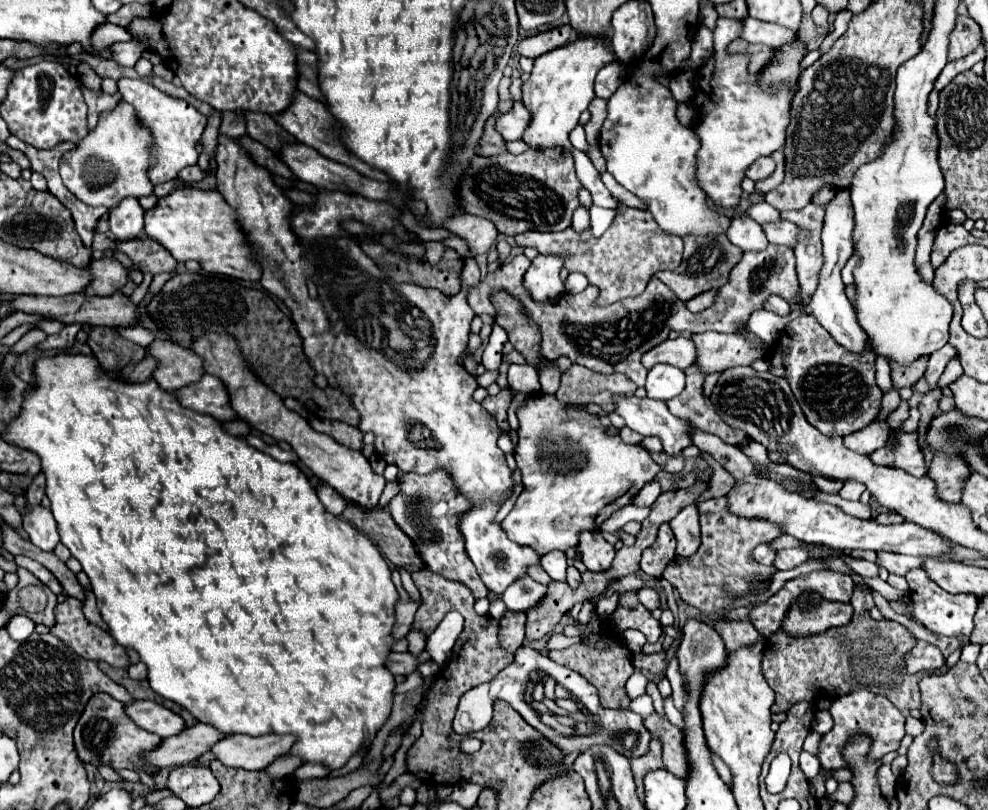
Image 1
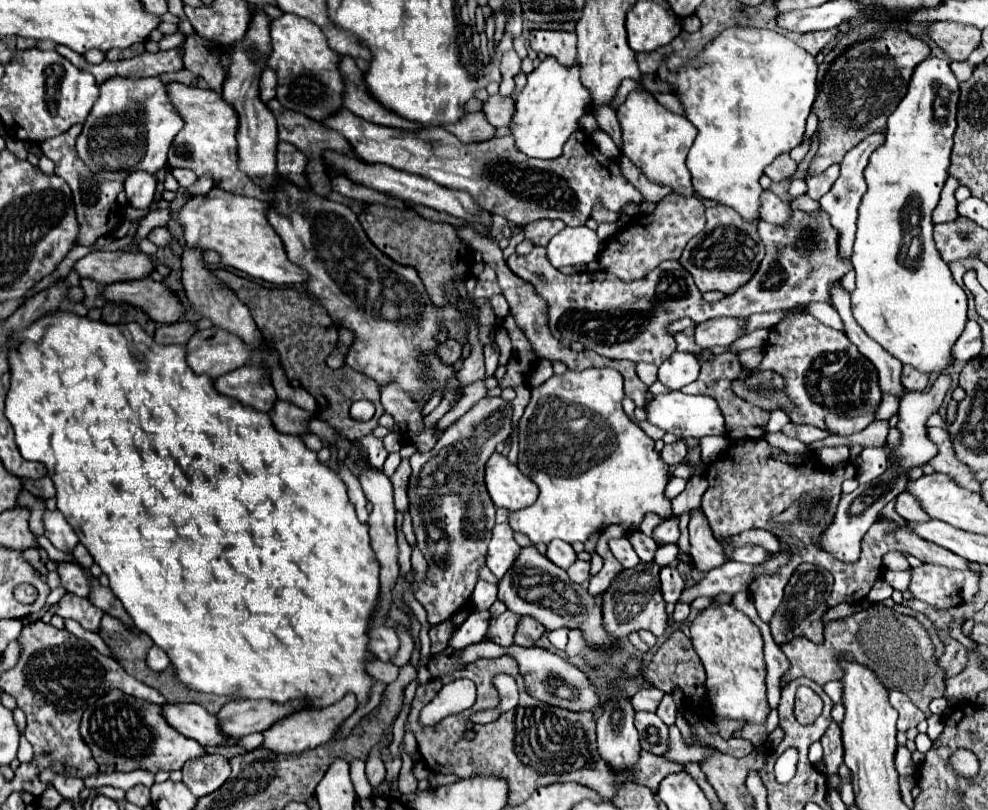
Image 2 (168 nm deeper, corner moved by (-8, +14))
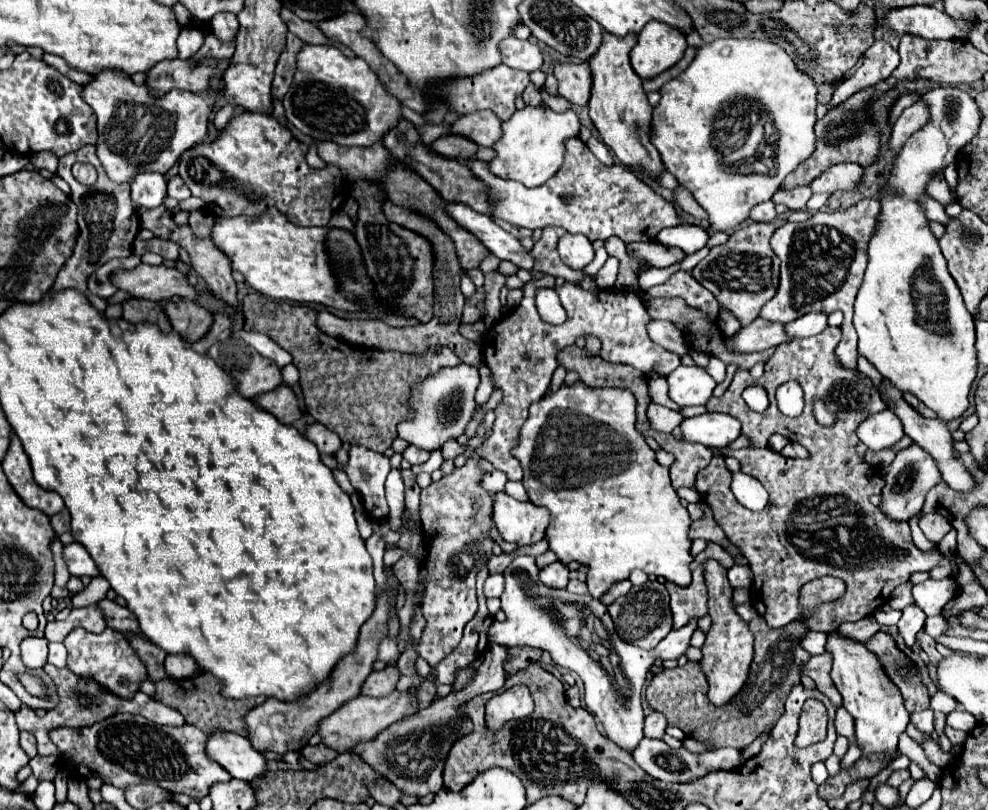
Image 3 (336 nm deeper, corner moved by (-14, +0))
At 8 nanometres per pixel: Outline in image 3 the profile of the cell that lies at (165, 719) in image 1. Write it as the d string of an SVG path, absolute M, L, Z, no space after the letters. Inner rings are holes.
M215 732L209 736L207 754L211 760L219 762L233 778L245 782L255 782L267 772L267 760L263 754L257 752L247 738L235 736L231 732Z

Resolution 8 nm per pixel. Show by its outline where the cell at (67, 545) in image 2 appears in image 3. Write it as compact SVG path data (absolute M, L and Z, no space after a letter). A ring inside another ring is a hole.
M73 542L73 544L65 546L65 562L69 566L71 576L77 576L77 578L81 578L81 576L95 578L95 576L99 576L97 564L93 562L89 552L79 542Z

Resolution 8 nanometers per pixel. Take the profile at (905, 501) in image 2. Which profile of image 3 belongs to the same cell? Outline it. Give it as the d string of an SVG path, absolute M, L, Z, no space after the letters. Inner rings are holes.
M921 514L919 528L927 536L927 540L937 544L951 530L951 524L949 524L949 520L945 516L939 516L939 514Z

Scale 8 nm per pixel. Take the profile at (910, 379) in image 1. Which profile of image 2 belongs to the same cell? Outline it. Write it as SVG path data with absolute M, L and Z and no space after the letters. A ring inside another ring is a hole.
M903 366L903 372L901 372L901 384L907 388L907 390L913 390L913 392L923 392L923 388L929 384L929 376L925 372L919 372L917 368L913 366Z

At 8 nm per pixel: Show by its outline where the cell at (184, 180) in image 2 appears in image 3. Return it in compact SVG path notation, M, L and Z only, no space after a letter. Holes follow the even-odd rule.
M173 176L173 178L169 178L167 196L175 198L175 200L187 200L191 196L191 192L189 192L189 188L183 184L183 180L179 176Z

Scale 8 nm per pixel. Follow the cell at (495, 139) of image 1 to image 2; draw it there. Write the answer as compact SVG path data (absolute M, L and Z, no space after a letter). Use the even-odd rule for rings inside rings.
M473 112L473 114L467 114L465 118L461 118L459 122L455 124L449 124L445 126L449 132L457 134L457 138L461 142L485 142L485 140L491 140L495 136L495 126L491 126L485 118L483 112Z

